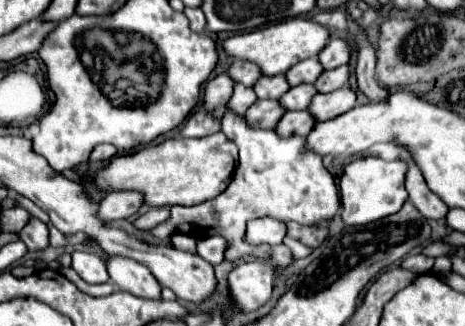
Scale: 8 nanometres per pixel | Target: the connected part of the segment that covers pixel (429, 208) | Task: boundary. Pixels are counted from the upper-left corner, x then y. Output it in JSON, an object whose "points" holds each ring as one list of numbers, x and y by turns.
{"points":[[399,149,399,159,405,159,405,163,409,163,409,177,405,181,407,191,409,191,409,201,421,211,421,215,425,219,443,219,449,211,449,207,445,205,445,201,437,195,433,195,433,191,427,187,421,169,417,167,417,163,413,163,409,159,409,153,405,149]]}

